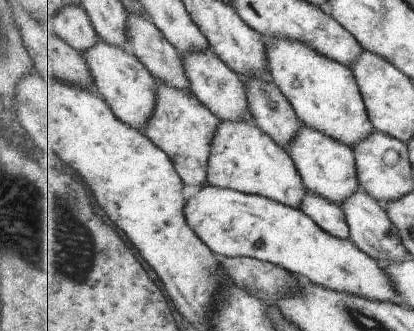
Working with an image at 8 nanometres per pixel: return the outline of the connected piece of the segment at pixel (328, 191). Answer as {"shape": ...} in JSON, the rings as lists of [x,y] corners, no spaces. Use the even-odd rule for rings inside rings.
{"shape":[[[303,125],[301,132],[297,134],[297,142],[293,144],[293,148],[289,148],[288,153],[300,169],[308,190],[317,196],[325,197],[325,200],[343,206],[353,198],[355,192],[363,190],[357,174],[356,153],[350,146],[345,146],[343,142],[327,136],[324,132]]]}

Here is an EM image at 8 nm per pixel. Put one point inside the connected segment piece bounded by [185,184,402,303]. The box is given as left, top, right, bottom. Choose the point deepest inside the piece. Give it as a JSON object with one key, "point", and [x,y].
{"point":[233,223]}

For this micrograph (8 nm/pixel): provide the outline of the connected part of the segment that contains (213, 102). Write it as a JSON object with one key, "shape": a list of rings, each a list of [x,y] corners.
{"shape":[[[194,49],[181,54],[185,77],[189,80],[192,92],[204,106],[227,122],[252,120],[248,106],[248,89],[245,89],[245,82],[239,74],[211,49]]]}

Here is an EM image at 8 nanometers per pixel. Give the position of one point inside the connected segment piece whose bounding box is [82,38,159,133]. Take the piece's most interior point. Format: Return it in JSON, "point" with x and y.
{"point":[119,77]}

